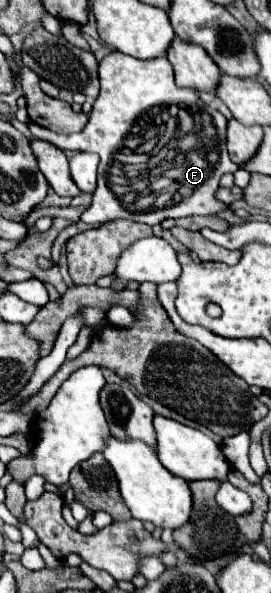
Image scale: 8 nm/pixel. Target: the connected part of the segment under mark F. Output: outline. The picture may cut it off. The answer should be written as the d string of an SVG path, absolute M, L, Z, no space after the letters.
M112 51L98 63L100 95L94 101L90 119L80 133L54 135L36 123L28 123L34 137L54 143L60 149L98 153L100 171L98 187L92 197L92 205L82 213L82 221L88 225L100 225L114 219L130 219L146 225L158 225L168 217L186 217L188 213L214 215L226 211L228 205L216 199L216 189L224 173L238 171L238 165L230 161L226 149L226 117L198 101L194 89L180 89L174 83L174 71L166 57L142 61L118 51Z

